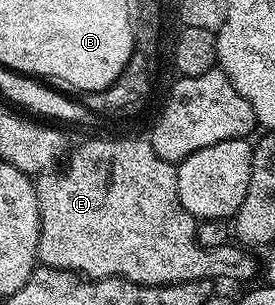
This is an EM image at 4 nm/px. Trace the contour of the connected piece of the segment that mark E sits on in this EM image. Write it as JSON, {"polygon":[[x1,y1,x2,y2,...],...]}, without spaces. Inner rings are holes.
{"polygon":[[88,139,72,156,67,156,68,164,64,171,52,171,41,174,35,180,36,196,38,197,38,213,40,214,40,240,36,254,39,262,46,267,59,271,70,271,85,279,125,279,143,287,165,287,186,281,202,281,210,279,252,279,256,275,255,254,241,249,236,245,223,247,204,247,196,240,196,225,198,220,180,203,176,195,176,167,168,163,158,153,154,153,151,142,144,139]]}

